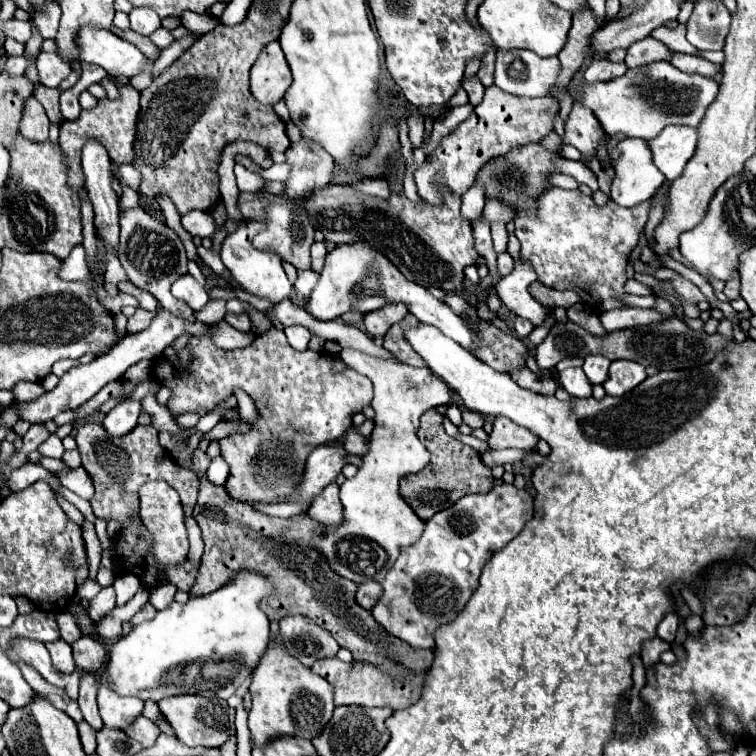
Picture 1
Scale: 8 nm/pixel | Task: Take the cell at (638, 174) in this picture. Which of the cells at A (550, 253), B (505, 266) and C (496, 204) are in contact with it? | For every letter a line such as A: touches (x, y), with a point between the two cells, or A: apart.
A: touches (629, 207)
B: apart
C: apart

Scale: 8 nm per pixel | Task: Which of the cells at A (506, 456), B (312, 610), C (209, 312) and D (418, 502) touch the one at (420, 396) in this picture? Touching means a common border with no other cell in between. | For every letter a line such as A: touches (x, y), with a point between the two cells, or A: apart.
A: apart
B: touches (324, 558)
C: apart
D: touches (410, 474)

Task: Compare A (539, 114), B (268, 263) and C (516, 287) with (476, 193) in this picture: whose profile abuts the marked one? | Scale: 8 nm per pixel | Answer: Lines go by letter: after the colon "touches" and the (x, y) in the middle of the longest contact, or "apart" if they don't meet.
A: touches (468, 188)
B: apart
C: apart

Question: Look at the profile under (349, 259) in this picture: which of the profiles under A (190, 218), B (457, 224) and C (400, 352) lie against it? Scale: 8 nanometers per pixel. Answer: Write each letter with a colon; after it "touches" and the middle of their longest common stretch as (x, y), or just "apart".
A: apart
B: touches (387, 260)
C: touches (415, 316)

